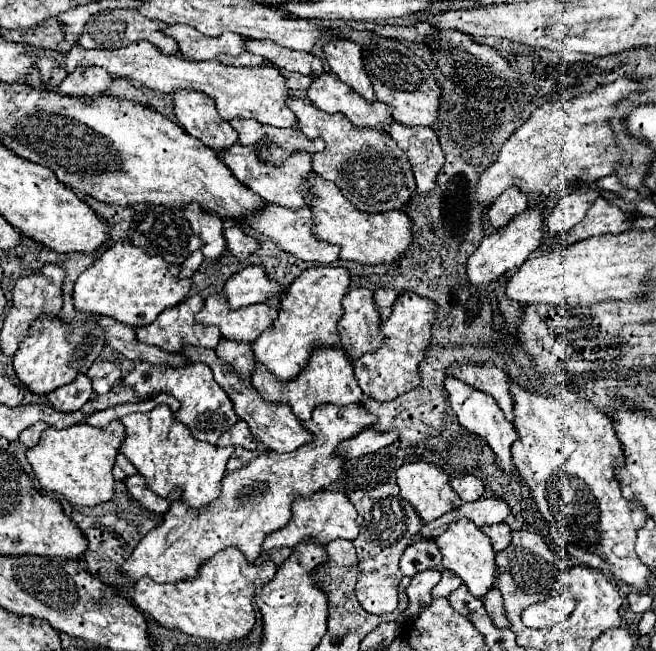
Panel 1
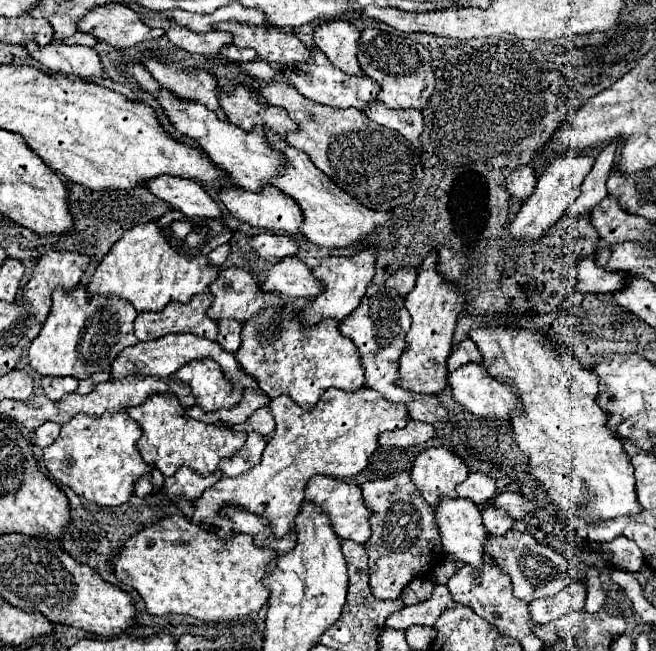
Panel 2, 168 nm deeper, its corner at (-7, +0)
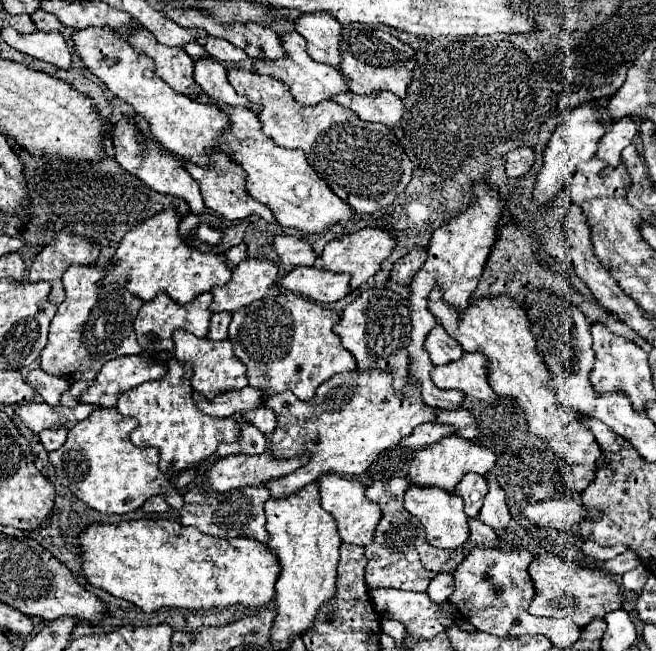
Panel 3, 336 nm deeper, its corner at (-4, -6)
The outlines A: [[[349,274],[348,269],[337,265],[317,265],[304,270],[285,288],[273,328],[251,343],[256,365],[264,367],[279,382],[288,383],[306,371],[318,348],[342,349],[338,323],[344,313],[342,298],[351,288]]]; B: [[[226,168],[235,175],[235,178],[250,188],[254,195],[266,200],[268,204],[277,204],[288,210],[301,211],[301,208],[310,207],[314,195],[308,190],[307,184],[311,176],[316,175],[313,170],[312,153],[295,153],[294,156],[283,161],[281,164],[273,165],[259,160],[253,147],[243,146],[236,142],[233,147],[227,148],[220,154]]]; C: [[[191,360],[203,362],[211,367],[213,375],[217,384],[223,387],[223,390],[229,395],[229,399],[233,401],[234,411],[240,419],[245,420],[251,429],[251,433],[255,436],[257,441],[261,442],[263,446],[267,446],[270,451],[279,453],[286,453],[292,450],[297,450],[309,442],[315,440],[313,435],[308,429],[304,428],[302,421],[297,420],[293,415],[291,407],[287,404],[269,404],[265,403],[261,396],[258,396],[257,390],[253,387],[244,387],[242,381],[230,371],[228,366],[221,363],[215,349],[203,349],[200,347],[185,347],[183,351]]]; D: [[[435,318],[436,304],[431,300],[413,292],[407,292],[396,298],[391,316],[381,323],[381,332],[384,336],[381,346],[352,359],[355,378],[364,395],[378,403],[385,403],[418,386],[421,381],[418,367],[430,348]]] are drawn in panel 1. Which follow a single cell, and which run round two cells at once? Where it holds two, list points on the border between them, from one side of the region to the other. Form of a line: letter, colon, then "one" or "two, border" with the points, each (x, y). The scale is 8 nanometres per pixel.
A: one
B: one
C: one
D: one

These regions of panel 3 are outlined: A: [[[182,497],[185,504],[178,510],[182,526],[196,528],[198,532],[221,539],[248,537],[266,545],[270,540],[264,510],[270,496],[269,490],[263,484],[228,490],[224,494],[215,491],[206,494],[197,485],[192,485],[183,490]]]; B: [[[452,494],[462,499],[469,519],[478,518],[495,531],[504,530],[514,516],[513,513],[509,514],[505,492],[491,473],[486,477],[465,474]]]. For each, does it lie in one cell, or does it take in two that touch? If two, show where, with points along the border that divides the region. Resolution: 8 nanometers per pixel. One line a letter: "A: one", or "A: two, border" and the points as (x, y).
A: one
B: two, border (486, 477), (488, 489), (482, 499), (478, 517)

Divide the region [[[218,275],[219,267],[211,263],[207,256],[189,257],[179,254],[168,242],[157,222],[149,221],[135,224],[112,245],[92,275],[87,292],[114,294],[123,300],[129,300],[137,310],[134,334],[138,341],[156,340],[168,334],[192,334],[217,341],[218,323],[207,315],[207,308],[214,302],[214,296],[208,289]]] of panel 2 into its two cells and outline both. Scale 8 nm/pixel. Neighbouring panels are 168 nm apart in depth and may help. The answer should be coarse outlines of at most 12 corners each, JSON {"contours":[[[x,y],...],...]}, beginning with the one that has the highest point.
{"contours":[[[156,221],[135,224],[104,256],[91,294],[137,313],[188,304],[218,278],[183,256]],[[207,290],[188,304],[172,301],[160,312],[139,312],[141,342],[168,334],[217,341],[218,323],[207,315]]]}

